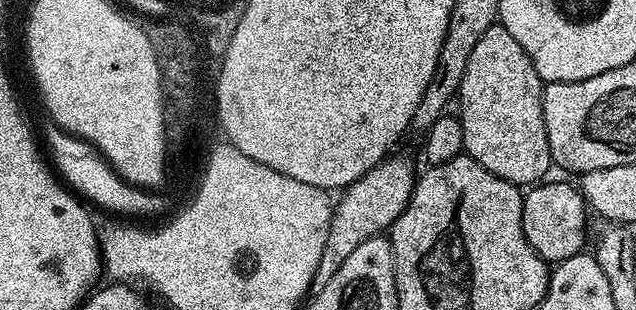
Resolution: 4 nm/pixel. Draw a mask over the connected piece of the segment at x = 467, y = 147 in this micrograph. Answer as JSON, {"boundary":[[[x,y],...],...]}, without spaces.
{"boundary":[[[494,25],[478,37],[470,61],[466,61],[466,73],[462,73],[458,92],[458,118],[462,125],[464,151],[474,161],[478,161],[490,173],[517,185],[535,185],[545,178],[548,167],[553,166],[550,141],[544,120],[544,88],[538,69],[530,61],[526,49],[510,37],[503,25]]]}

